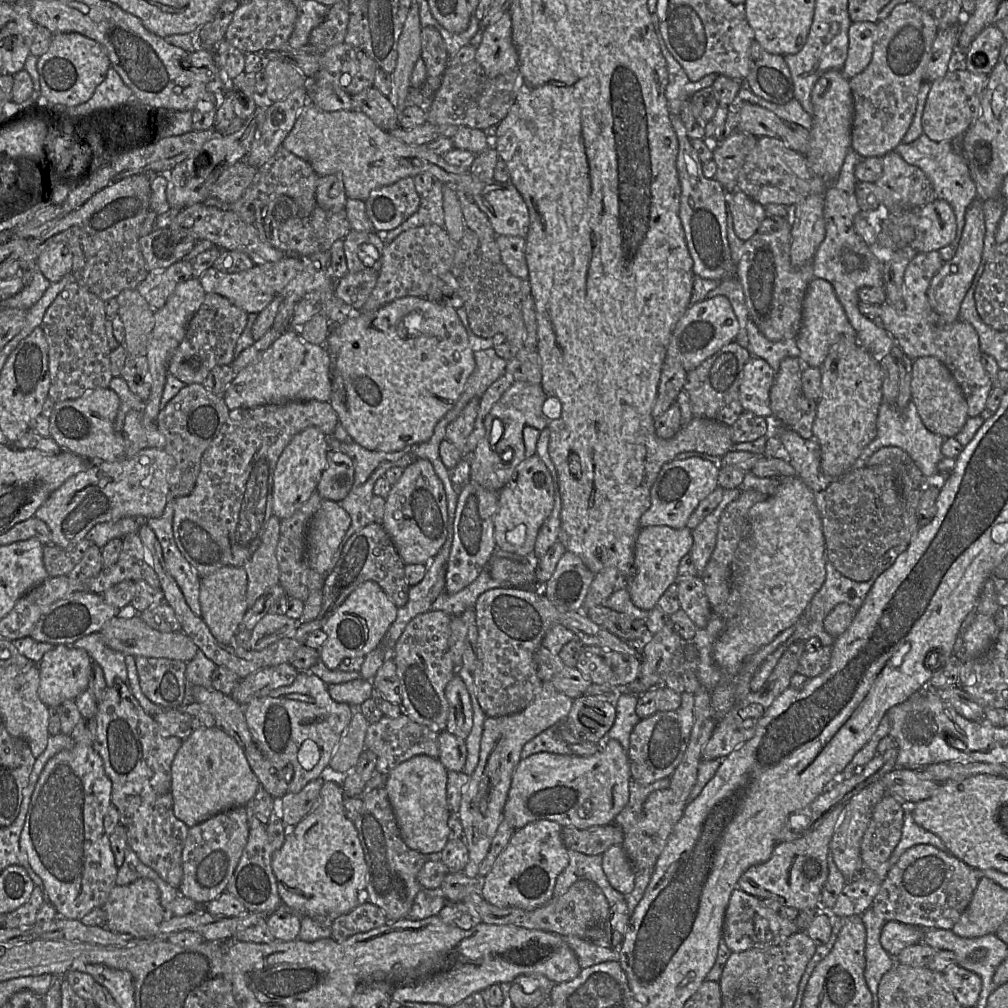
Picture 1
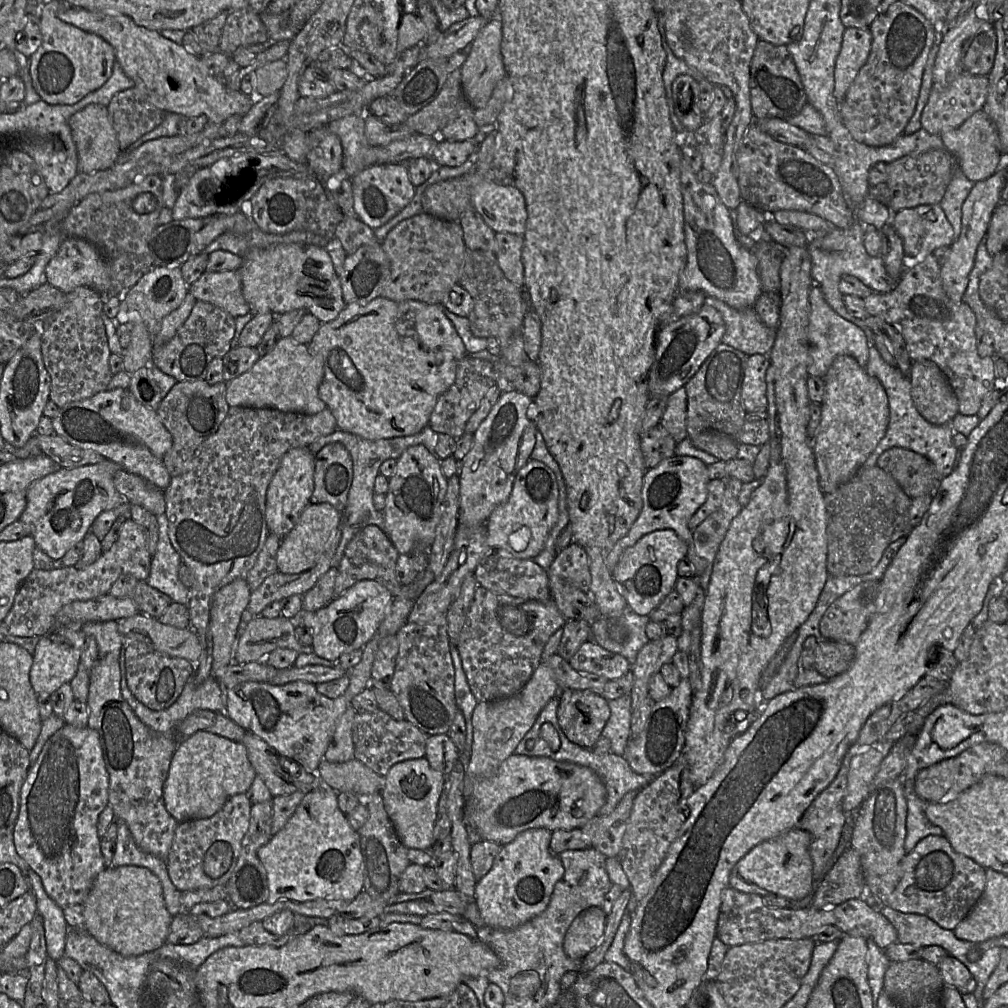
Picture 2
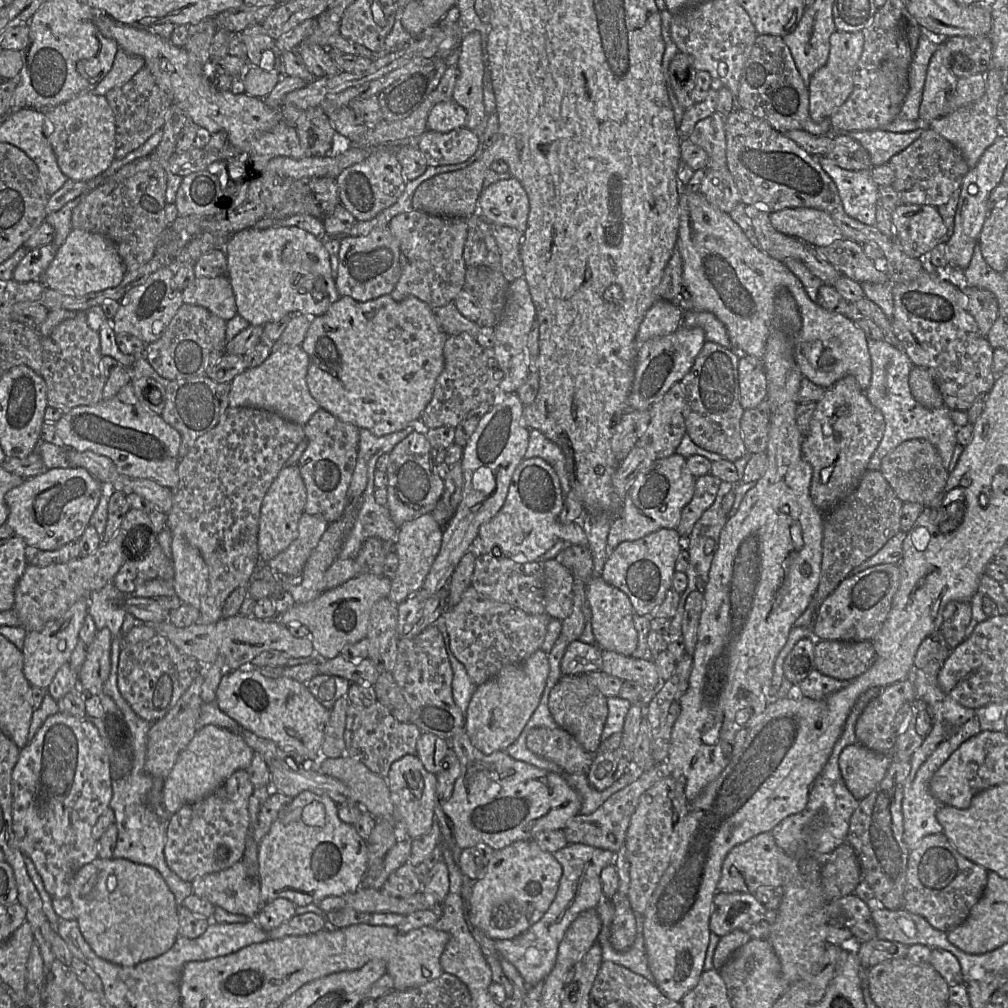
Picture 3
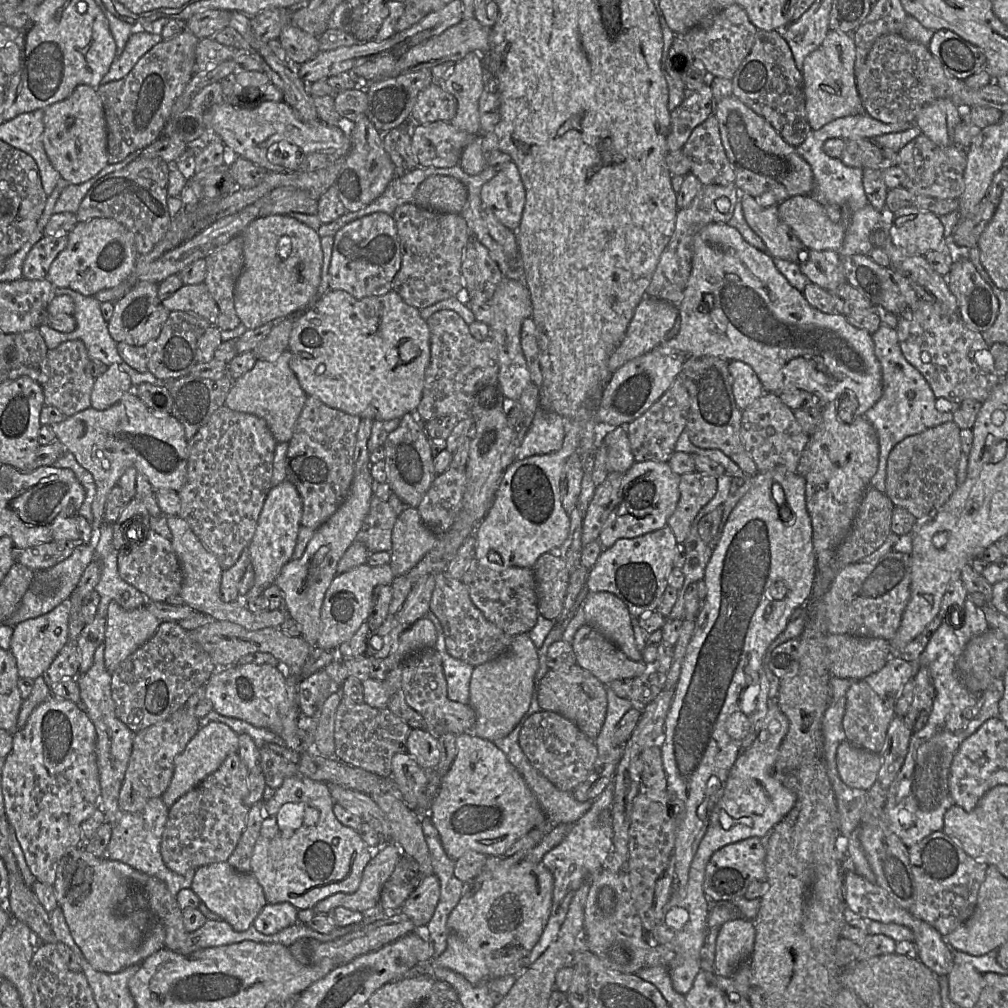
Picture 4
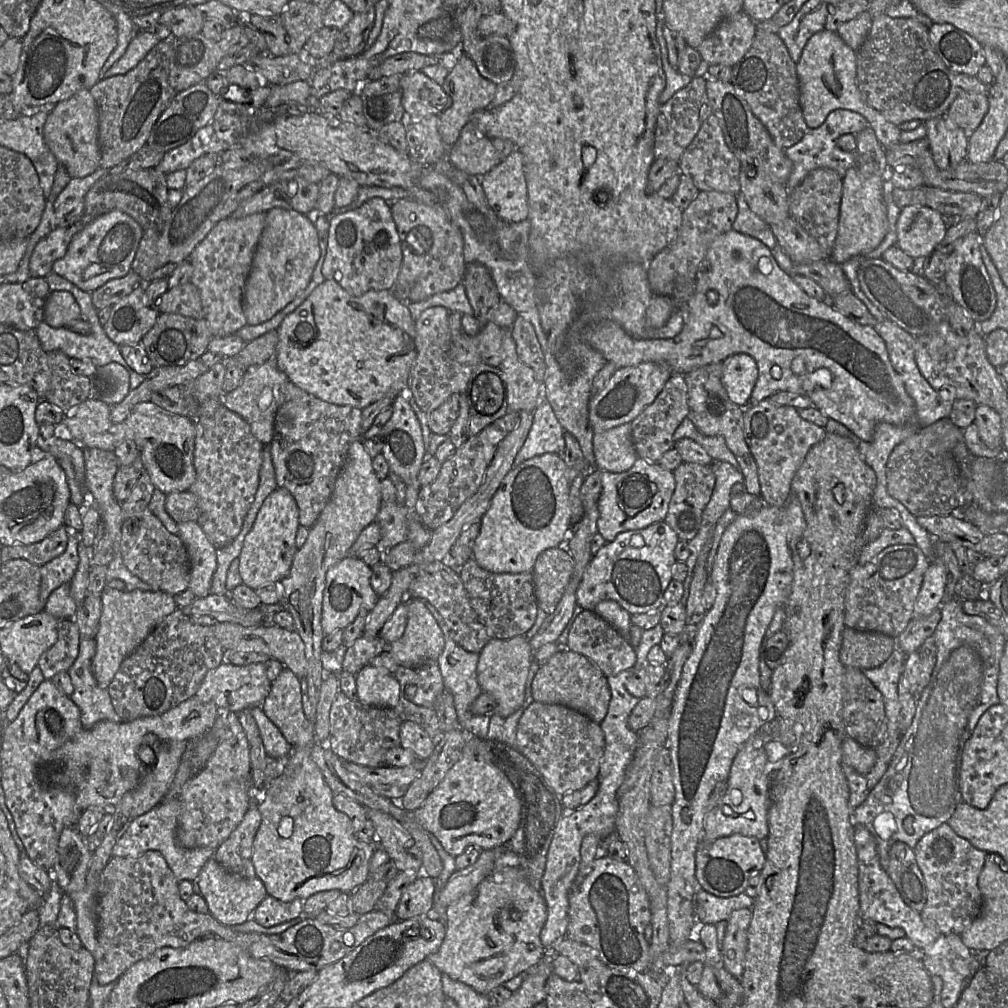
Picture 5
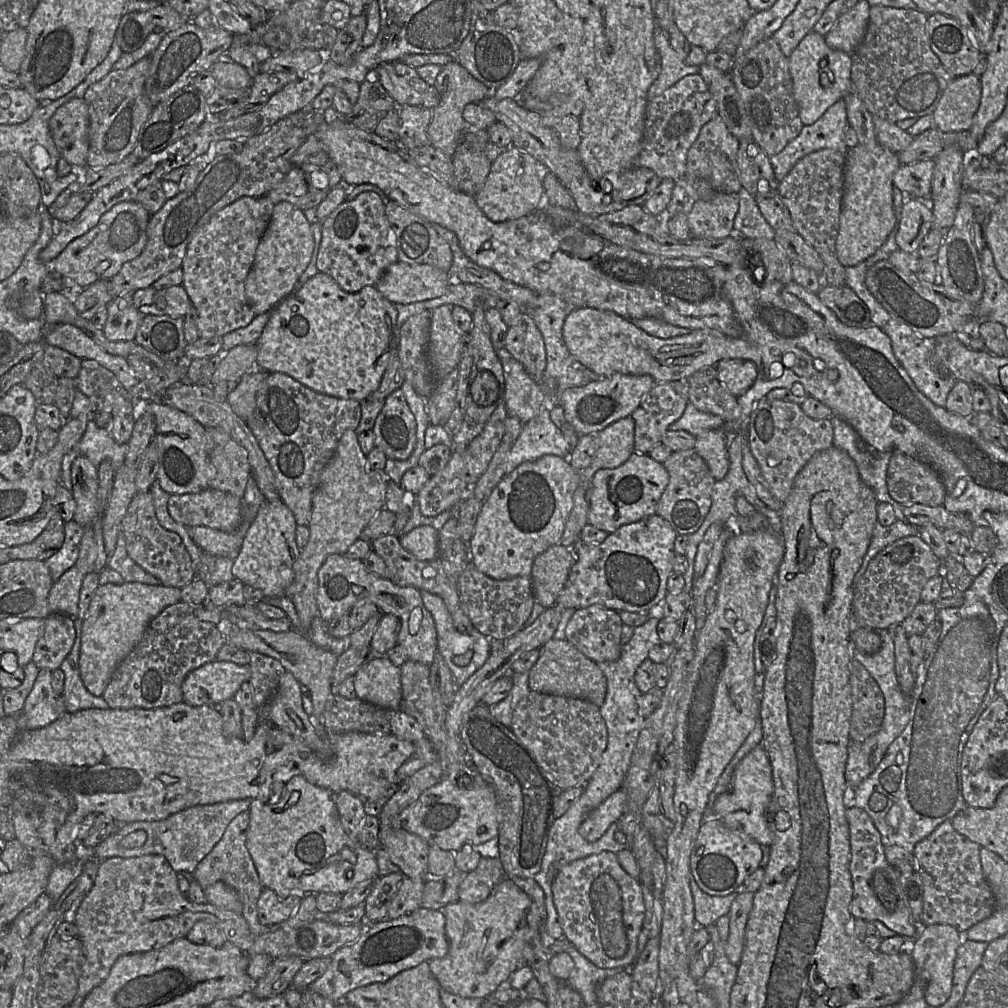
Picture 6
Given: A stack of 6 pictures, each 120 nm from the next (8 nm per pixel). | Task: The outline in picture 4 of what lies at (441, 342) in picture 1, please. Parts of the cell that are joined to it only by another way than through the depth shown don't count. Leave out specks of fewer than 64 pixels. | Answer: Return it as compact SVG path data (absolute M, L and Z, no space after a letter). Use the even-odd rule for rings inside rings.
M329 290L309 309L305 309L300 317L294 320L288 350L292 354L289 363L290 368L295 373L301 388L308 396L316 397L331 408L359 418L369 418L373 421L400 419L405 414L416 411L421 401L425 372L431 358L430 331L427 321L421 317L419 309L407 304L393 290L381 296L368 296L362 299L356 299L344 290Z

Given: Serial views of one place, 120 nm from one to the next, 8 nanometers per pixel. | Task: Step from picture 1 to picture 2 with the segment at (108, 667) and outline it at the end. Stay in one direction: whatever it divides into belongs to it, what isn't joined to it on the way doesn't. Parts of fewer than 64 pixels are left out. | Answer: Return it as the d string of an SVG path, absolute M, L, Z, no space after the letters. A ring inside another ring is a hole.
M118 621L89 622L81 630L85 637L93 636L96 639L99 658L111 653L119 661L124 638L118 630Z

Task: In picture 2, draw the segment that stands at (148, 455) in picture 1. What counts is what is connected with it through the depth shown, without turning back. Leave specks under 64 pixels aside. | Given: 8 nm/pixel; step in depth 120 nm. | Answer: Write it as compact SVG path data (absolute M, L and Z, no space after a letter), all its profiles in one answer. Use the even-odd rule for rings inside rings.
M105 459L94 465L60 468L34 481L27 489L27 504L18 520L31 527L30 536L34 538L36 547L53 559L62 558L70 548L83 541L101 512L125 502L113 482L119 468L122 467Z

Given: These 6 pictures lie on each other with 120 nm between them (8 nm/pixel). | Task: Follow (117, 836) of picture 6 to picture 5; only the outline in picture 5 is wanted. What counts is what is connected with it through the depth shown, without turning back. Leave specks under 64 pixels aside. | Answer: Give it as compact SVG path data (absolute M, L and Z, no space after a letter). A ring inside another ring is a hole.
M167 796L149 812L136 818L114 847L113 857L137 858L148 851L159 852L166 860L178 882L194 882L205 863L212 858L215 850L207 847L185 848L178 842L177 827L181 803L176 796Z

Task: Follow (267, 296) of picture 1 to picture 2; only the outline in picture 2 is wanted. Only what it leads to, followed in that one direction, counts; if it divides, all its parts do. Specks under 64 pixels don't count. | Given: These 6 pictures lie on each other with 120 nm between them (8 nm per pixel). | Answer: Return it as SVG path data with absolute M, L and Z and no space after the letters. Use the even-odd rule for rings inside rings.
M237 271L207 272L189 286L196 300L209 302L237 318L250 313Z

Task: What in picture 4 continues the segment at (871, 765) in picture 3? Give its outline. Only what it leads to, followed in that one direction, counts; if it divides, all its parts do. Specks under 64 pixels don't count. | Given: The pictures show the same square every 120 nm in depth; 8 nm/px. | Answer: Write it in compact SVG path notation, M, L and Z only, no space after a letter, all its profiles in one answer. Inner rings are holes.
M848 740L842 742L837 749L837 768L842 781L850 788L868 791L875 783L882 765L882 757L863 748L856 747Z

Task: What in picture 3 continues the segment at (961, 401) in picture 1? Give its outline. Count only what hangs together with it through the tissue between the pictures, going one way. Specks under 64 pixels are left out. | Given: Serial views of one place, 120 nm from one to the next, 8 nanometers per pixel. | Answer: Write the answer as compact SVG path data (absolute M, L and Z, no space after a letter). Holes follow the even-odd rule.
M913 366L909 375L909 386L912 396L922 406L934 409L944 405L943 397L927 369Z

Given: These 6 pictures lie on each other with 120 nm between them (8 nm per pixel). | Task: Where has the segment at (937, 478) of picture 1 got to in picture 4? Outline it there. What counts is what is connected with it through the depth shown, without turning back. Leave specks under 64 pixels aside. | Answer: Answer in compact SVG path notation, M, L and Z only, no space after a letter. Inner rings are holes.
M882 323L879 329L872 334L872 340L875 356L881 366L883 391L880 399L864 416L874 427L879 442L878 467L875 475L871 478L870 486L885 493L887 460L892 449L909 436L953 421L953 412L939 411L936 408L937 398L930 385L904 357L896 329Z

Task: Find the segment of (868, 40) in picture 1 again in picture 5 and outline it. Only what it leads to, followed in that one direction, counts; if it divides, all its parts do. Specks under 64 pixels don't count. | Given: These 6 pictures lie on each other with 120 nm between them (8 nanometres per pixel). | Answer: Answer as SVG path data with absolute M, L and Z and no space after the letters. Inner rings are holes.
M824 29L814 34L807 41L796 63L796 71L800 106L803 118L810 129L821 126L833 110L847 109L859 113L867 120L885 150L900 143L899 127L886 120L880 112L862 99L857 86L856 51L851 49L837 33Z

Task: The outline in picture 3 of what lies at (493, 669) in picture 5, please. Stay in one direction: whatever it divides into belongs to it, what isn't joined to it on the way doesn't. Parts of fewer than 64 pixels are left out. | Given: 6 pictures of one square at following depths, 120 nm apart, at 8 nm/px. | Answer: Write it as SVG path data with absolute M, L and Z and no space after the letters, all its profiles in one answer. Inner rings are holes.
M538 649L524 662L504 666L494 677L476 686L465 714L465 731L484 754L505 749L517 740L537 708L549 675L548 655Z

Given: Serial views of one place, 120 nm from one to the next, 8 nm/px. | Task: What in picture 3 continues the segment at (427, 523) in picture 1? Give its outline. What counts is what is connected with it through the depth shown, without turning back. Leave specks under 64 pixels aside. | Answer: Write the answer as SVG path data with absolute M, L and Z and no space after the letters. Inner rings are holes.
M414 430L389 453L387 467L387 505L392 521L397 528L405 522L430 514L444 492L443 470L435 464L433 451L427 437Z

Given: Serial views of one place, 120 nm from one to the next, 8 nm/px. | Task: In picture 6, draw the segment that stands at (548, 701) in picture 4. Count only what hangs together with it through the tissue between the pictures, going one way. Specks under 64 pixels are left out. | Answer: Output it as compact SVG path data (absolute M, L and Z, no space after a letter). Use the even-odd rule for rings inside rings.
M550 639L539 648L539 658L528 671L529 689L534 692L579 698L601 707L604 703L607 682L597 664L586 657L570 642Z

